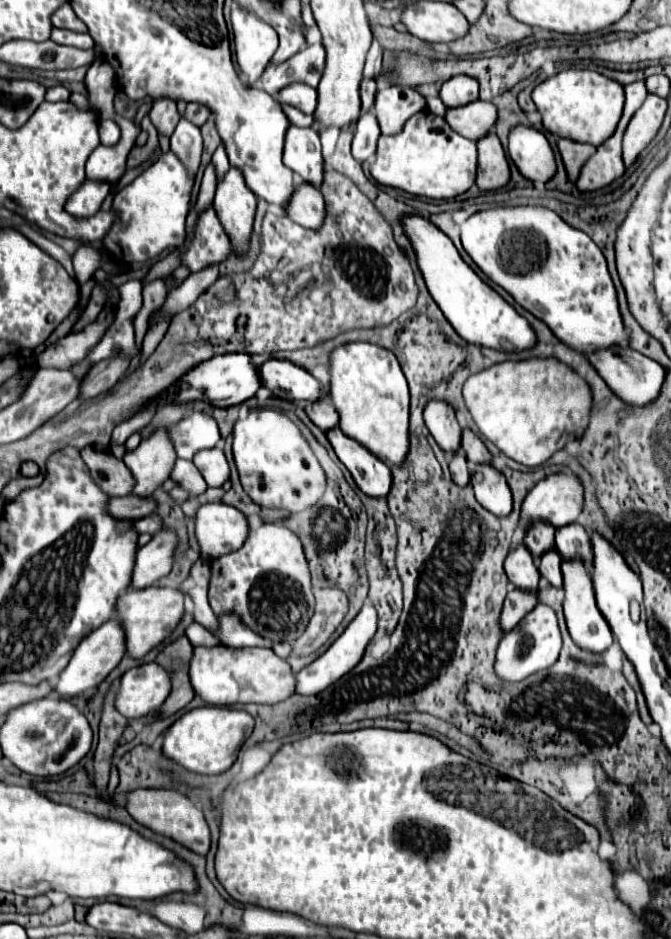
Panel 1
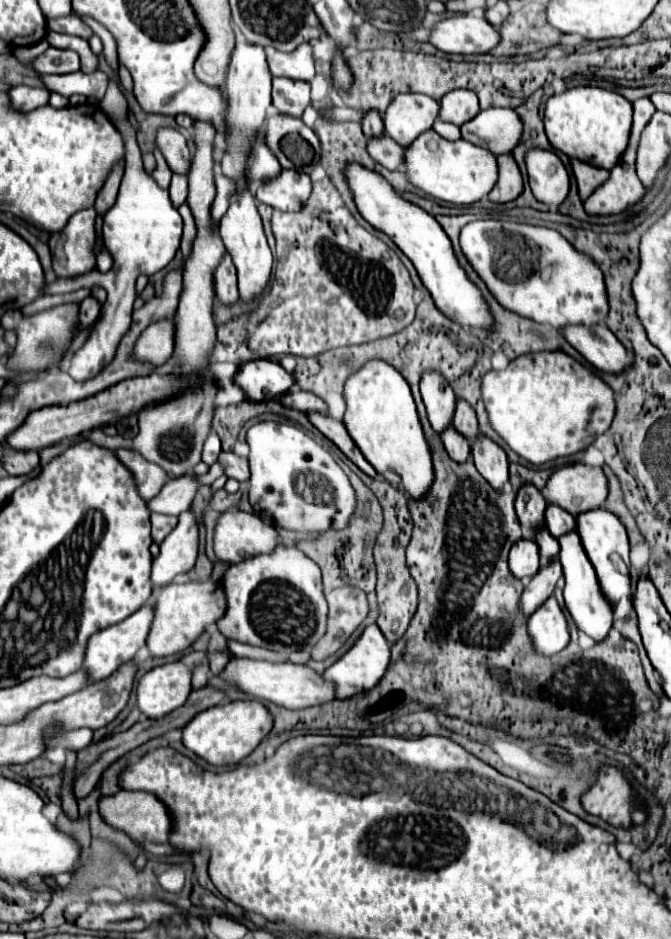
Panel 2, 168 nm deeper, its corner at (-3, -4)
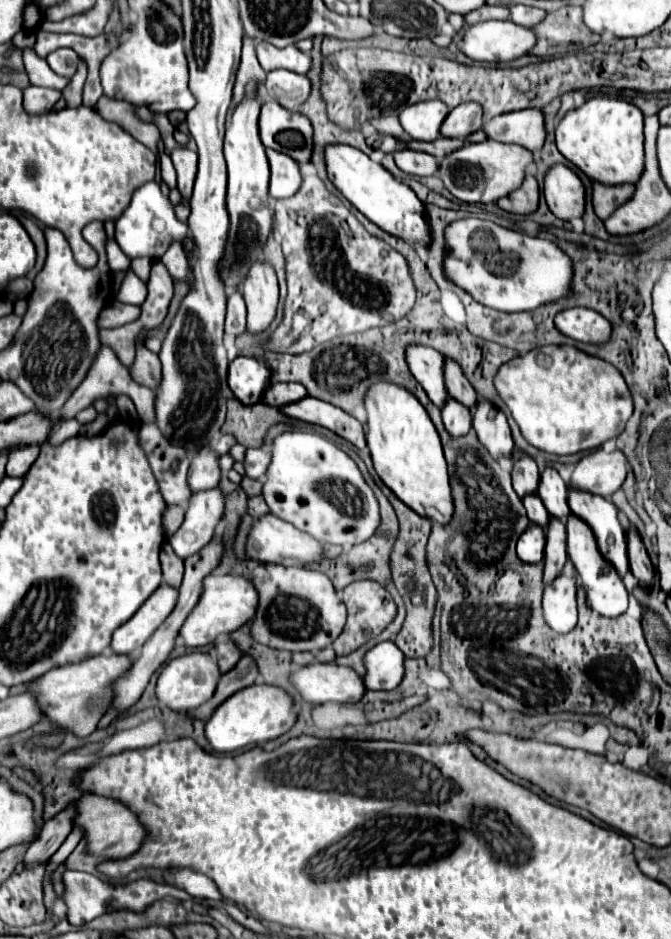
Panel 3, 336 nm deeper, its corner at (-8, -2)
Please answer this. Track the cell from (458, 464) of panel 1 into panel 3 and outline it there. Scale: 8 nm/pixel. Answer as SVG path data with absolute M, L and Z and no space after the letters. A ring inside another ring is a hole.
M446 398L444 406L442 406L442 420L446 430L452 436L464 436L470 428L472 428L472 414L470 408L466 408L464 404L460 404L454 398Z

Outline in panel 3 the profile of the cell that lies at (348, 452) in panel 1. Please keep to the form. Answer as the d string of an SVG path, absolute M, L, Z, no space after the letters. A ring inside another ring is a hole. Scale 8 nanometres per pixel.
M306 396L306 400L296 400L292 404L282 406L280 412L286 414L288 418L296 418L302 422L324 426L324 428L336 432L338 436L346 438L348 442L352 442L360 450L366 448L364 430L362 430L360 422L356 418L352 418L350 414L346 414L344 410L340 410L328 402Z

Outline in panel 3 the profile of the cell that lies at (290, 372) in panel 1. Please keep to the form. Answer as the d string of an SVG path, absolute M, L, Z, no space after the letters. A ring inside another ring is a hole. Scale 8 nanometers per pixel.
M238 356L228 366L228 386L242 404L256 404L268 388L270 368L250 356Z

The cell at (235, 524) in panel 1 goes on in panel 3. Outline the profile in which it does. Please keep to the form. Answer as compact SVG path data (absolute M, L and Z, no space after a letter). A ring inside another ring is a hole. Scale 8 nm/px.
M268 514L260 518L250 530L248 536L248 556L258 562L268 562L268 564L284 564L284 566L306 566L316 560L320 560L324 554L324 544L312 538L306 532L300 532L296 526L292 526L286 520L276 518L274 514Z

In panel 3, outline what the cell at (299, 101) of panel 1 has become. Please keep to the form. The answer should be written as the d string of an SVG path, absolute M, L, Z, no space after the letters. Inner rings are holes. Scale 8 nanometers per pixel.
M274 70L266 78L266 90L272 100L294 112L310 94L310 80L290 70Z

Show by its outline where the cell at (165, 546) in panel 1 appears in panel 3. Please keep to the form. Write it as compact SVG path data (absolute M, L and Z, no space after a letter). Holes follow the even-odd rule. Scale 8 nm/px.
M220 488L200 490L192 494L184 524L170 536L174 552L186 560L200 552L214 536L214 528L224 514L224 494Z

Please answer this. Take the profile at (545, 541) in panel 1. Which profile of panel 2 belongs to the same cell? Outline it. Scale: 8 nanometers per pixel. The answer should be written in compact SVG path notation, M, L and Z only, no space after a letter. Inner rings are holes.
M525 484L519 490L517 500L515 500L517 518L519 518L521 526L531 530L531 534L545 528L545 508L547 508L547 502L545 502L543 494L535 486Z

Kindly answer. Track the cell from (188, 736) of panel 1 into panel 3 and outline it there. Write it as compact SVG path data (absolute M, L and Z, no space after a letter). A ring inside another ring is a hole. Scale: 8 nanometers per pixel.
M254 684L238 690L224 704L220 704L206 722L206 738L216 752L236 752L246 746L260 746L286 734L298 720L294 712L294 698L276 686Z

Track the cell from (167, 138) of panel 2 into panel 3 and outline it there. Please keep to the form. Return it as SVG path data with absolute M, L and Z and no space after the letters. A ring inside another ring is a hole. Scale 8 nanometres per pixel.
M180 146L176 148L172 154L172 162L174 168L178 172L178 190L184 198L190 200L192 196L192 188L194 188L194 178L196 178L196 166L198 166L198 156L196 152Z

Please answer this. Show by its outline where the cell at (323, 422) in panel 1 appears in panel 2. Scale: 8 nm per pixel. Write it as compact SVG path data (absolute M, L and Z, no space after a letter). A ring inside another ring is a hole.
M293 390L293 392L289 392L289 394L283 394L283 396L279 398L279 402L281 402L283 406L287 406L287 408L301 410L301 412L305 412L305 414L309 414L309 412L327 414L327 404L325 404L319 396L315 396L315 394L311 394L311 392Z

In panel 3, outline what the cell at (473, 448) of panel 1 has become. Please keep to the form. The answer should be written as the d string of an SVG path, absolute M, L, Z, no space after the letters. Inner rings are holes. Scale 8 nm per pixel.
M444 358L444 380L446 380L446 390L450 396L454 396L458 402L462 402L468 408L474 408L474 404L478 402L478 396L472 388L472 384L468 382L468 378L464 376L462 368L458 366L456 360L452 358Z

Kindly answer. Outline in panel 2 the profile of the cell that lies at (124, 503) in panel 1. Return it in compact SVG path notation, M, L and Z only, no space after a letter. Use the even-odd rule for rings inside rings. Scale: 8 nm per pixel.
M183 476L181 480L175 478L173 482L167 482L155 498L147 500L147 508L151 512L179 516L181 512L185 512L189 508L197 488L199 488L197 482L191 480L189 476Z

